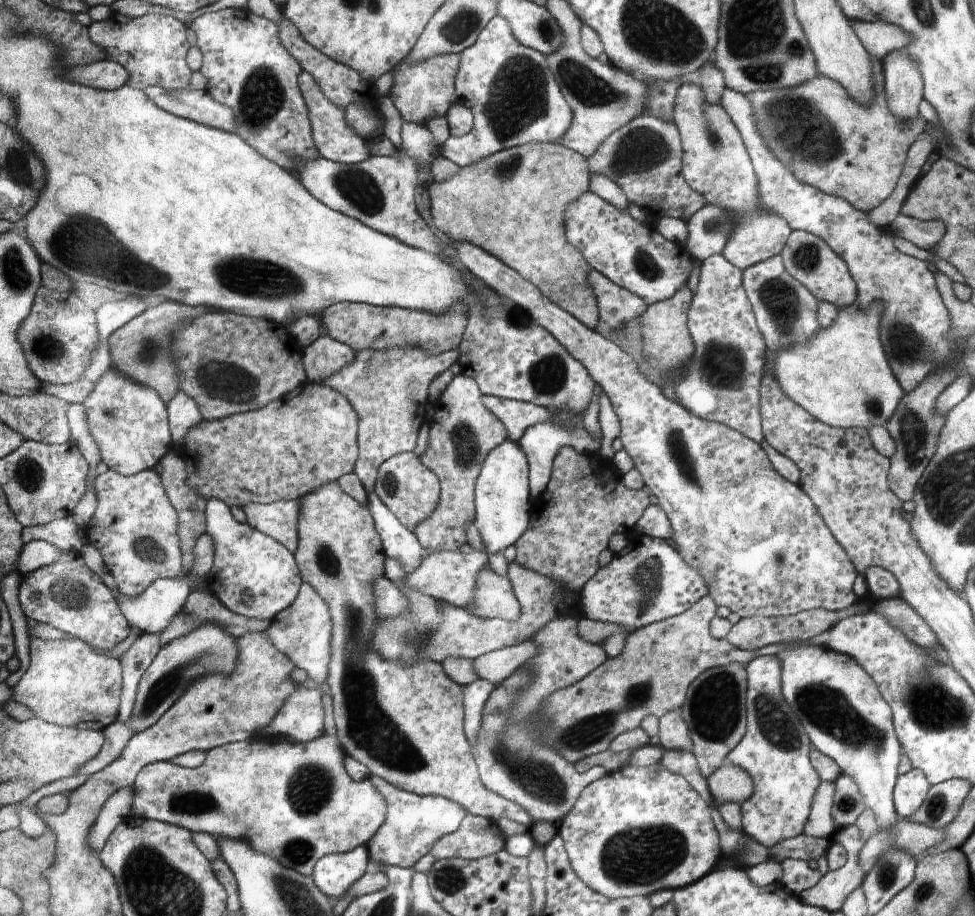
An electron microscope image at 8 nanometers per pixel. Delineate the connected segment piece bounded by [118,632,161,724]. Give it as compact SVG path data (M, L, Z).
M143 632L143 635L120 657L124 681L119 722L124 724L130 718L140 679L160 649L159 636Z

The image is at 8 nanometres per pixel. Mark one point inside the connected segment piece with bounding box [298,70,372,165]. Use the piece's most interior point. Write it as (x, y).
(335, 139)

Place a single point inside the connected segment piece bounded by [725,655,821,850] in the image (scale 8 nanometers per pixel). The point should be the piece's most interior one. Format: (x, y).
(775, 748)

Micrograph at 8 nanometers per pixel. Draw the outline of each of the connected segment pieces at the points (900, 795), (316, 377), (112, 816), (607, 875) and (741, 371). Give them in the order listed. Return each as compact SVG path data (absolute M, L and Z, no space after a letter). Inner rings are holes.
M911 768L897 778L893 803L900 818L910 819L926 798L929 782L920 769Z
M330 335L318 337L305 349L304 364L310 383L323 383L355 359L353 348L334 340Z
M131 787L120 789L105 802L98 818L94 821L90 832L90 844L96 852L100 852L107 844L108 837L118 826L118 823L127 821L134 801L134 792Z
M661 761L650 766L636 766L629 763L622 770L612 771L606 776L594 781L592 785L581 793L579 800L572 808L572 812L568 813L558 824L559 833L565 843L567 855L574 869L574 872L586 883L586 886L593 888L600 894L609 899L628 898L635 896L648 897L652 893L661 890L684 889L685 886L692 885L693 882L700 881L706 874L712 873L712 868L718 862L720 856L720 833L714 828L712 811L710 805L694 790L693 786L681 774L669 771Z
M714 255L702 261L698 287L693 293L688 314L687 328L694 345L693 355L677 375L672 373L671 377L665 378L670 388L668 391L664 387L663 391L671 393L674 401L698 418L722 423L762 446L765 436L762 430L759 388L765 366L763 355L767 352L767 346L763 334L757 327L756 313L744 287L744 272L724 255Z

